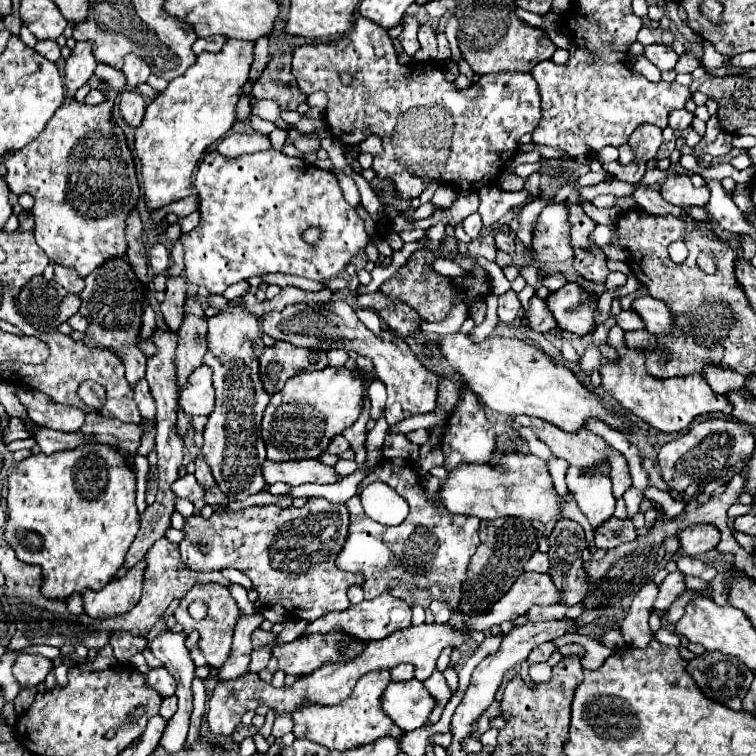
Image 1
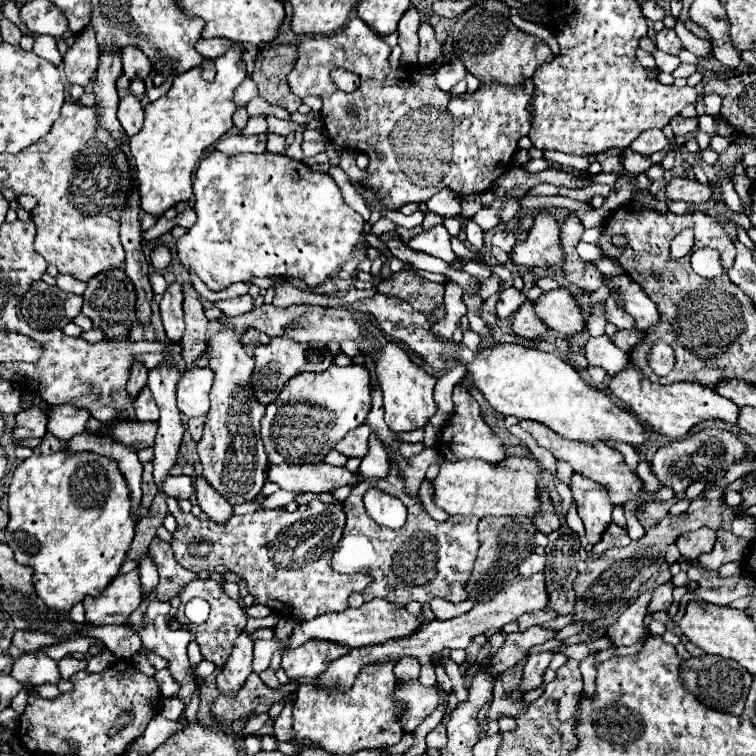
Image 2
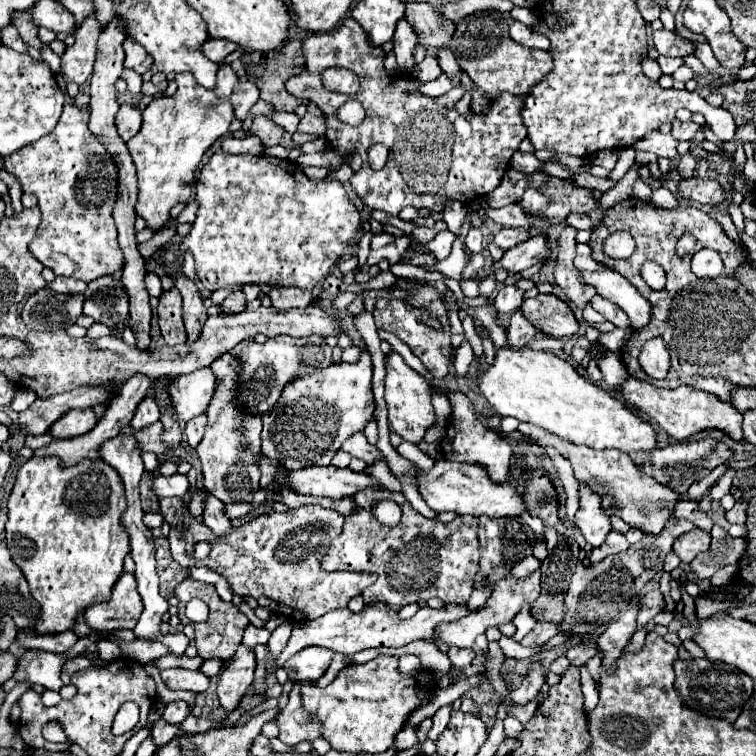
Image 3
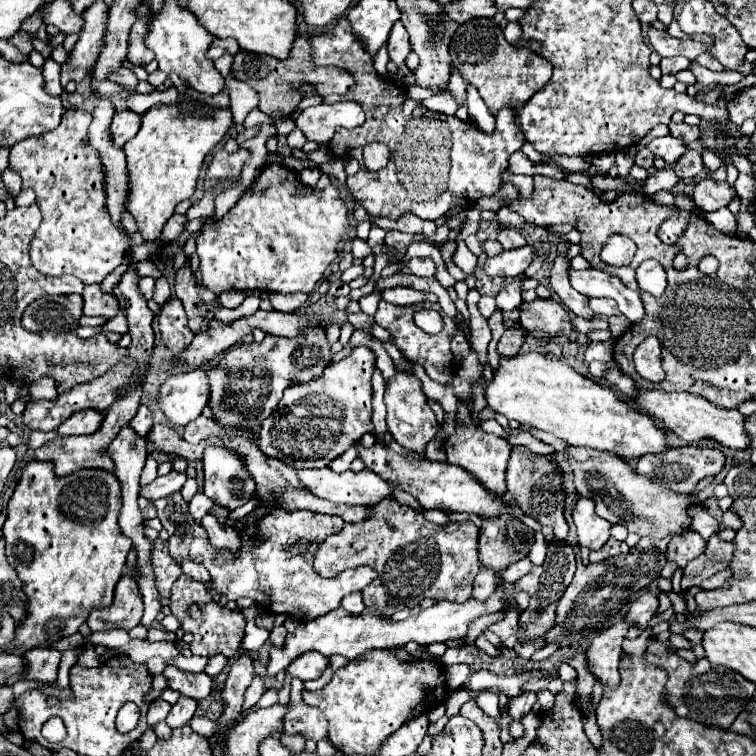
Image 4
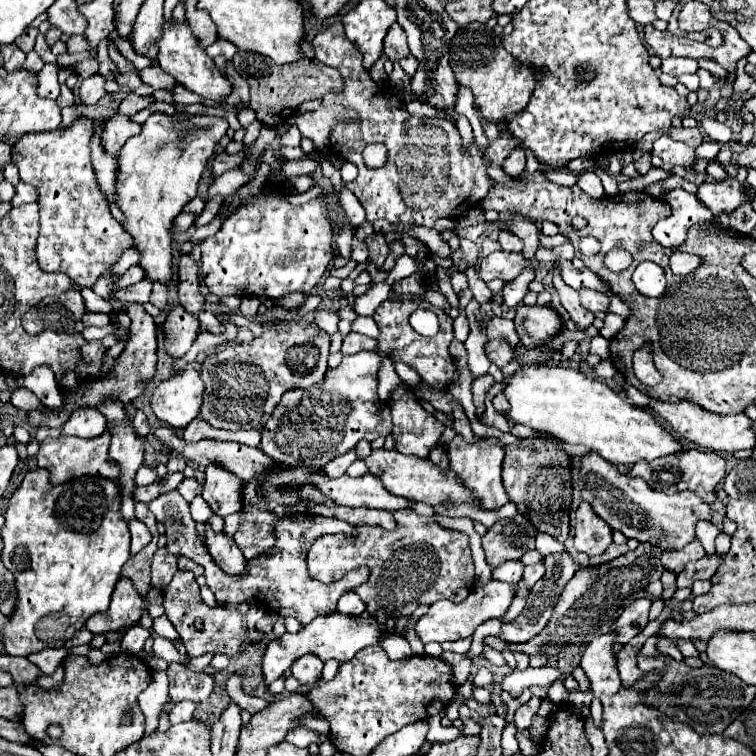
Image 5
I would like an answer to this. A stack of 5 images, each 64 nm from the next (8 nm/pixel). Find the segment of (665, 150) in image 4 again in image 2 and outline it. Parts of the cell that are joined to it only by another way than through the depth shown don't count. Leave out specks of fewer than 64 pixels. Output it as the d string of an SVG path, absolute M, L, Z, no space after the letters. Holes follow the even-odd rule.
M646 130L644 134L640 134L640 138L636 138L636 142L632 142L630 146L634 152L640 152L644 156L650 156L652 152L660 152L660 150L674 150L674 140L666 138L662 130Z

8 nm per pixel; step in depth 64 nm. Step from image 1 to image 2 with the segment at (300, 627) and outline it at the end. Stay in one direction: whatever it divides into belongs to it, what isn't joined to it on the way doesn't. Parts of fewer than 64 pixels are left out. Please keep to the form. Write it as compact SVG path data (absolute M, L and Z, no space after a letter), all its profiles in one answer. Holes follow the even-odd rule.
M290 637L285 641L271 640L257 640L254 643L253 649L253 672L260 674L266 670L272 658L272 654L280 648L280 646L288 647Z

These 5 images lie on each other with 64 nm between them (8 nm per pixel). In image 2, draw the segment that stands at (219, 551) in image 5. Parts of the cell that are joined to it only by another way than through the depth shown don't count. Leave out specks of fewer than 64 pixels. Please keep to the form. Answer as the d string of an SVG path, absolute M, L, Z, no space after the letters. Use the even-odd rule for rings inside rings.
M202 478L196 480L198 484L198 504L202 512L216 524L226 524L232 516L232 506L226 502L226 498L220 498L216 490L212 490Z

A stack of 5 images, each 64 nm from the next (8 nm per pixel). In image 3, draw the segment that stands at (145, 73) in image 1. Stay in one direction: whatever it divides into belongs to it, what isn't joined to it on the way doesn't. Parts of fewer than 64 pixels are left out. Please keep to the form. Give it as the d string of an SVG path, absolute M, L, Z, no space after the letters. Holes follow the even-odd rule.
M126 38L124 50L126 50L126 62L124 62L126 68L136 70L138 74L150 70L150 66L152 66L152 56L150 56L140 44L136 44L132 38Z

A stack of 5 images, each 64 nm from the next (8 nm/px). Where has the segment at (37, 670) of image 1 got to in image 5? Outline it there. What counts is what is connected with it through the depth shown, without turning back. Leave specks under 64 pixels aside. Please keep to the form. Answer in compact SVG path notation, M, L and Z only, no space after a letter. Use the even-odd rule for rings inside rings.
M52 648L52 650L42 650L36 654L30 654L28 660L32 664L36 664L46 676L50 676L68 654L70 654L70 648Z

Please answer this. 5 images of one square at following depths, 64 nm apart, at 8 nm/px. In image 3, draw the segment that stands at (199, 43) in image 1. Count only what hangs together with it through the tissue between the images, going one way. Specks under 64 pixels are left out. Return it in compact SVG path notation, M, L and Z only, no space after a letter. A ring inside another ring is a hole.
M208 40L206 44L204 44L204 48L202 48L202 52L204 52L204 56L206 58L210 58L212 62L216 62L216 64L220 64L222 62L222 58L224 56L228 56L230 52L234 52L234 50L238 50L238 44L236 42L228 42L228 40Z

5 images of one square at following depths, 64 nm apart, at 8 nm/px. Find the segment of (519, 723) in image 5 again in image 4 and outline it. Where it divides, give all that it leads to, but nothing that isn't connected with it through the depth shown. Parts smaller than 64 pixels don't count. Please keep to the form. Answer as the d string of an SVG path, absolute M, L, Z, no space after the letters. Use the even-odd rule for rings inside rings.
M524 692L522 696L510 698L510 716L512 716L512 720L522 720L526 714L530 714L534 704L536 704L536 694L532 694L532 692Z

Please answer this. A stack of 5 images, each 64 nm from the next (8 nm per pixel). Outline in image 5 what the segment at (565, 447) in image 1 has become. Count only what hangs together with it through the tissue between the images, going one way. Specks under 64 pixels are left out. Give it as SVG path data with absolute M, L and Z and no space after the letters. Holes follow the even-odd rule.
M592 452L580 458L582 472L582 498L594 508L594 512L610 524L610 528L620 530L626 538L634 538L638 542L646 542L658 546L662 552L682 550L696 538L696 524L700 520L710 522L712 510L710 506L692 492L680 494L664 494L646 486L642 478L630 478L620 474L612 464L608 464L600 454Z

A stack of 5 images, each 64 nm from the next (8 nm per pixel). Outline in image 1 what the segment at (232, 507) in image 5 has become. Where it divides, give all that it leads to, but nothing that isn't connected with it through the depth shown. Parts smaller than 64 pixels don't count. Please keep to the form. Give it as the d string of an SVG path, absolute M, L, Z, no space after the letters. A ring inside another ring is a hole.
M240 300L232 302L234 308L230 314L218 314L208 320L208 352L204 356L204 364L214 370L216 404L204 428L202 454L218 488L228 500L244 500L246 496L262 492L266 486L262 476L266 448L260 436L260 422L270 396L264 394L260 386L258 356L254 352L260 324L250 312L244 312L238 302Z

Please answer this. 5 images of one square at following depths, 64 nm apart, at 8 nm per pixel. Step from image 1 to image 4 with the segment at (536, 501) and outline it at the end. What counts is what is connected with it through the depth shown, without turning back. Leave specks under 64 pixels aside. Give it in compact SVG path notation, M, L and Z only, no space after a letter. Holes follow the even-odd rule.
M356 444L356 448L358 448L358 456L366 462L366 466L372 472L382 476L386 482L398 486L400 490L412 494L424 508L440 508L440 510L448 508L454 512L470 512L470 514L486 514L486 516L498 516L506 512L502 498L492 498L488 490L484 490L476 480L470 478L466 470L460 470L458 466L432 462L416 454L400 456L392 452L388 446L380 446L380 444L374 444L372 448L364 448Z

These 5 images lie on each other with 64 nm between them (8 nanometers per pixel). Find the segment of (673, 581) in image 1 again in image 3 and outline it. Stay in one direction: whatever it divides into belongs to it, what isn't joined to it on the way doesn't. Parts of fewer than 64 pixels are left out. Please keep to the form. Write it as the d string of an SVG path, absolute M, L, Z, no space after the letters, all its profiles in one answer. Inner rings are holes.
M652 590L652 592L646 592L642 598L640 598L640 612L638 612L638 618L636 618L636 630L642 630L658 612L662 612L664 608L664 598L660 594L660 590Z

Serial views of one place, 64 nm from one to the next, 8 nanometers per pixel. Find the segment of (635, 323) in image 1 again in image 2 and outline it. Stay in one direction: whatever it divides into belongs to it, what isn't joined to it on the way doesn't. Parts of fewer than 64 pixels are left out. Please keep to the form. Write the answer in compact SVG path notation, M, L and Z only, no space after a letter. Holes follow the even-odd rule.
M606 300L604 314L606 314L606 320L618 328L632 328L634 326L632 316L628 312L624 312L622 308L618 308L618 304L614 300Z

